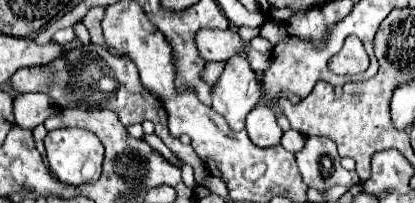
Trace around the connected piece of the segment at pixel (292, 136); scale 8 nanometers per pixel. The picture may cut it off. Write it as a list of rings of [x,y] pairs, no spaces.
[[[290,129],[284,132],[280,143],[286,150],[296,153],[303,148],[305,137],[301,133]]]

